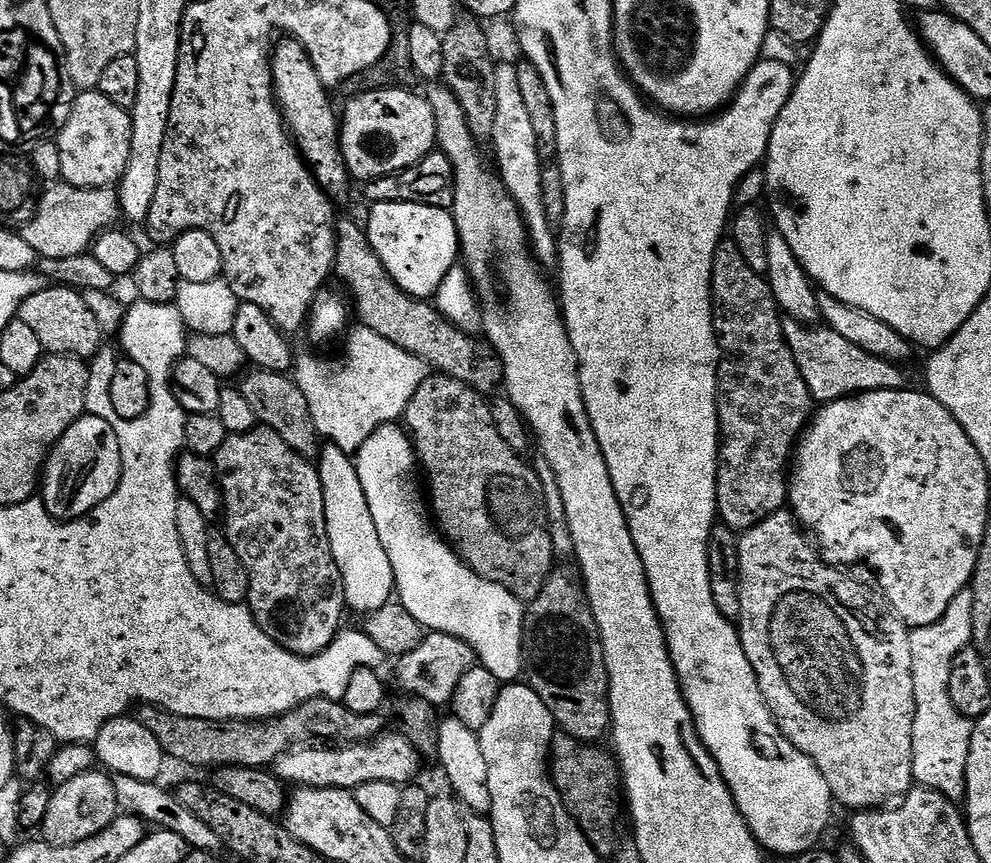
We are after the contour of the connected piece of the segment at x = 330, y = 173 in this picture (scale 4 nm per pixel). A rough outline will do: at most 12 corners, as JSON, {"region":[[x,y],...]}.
{"region":[[284,38],[272,90],[321,188],[341,202],[350,177],[340,120],[308,52]]}

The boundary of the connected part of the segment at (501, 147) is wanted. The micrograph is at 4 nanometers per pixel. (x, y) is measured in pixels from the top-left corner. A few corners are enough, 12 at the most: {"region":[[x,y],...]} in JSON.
{"region":[[496,64],[490,145],[541,269],[558,232],[544,205],[538,138],[516,64]]}

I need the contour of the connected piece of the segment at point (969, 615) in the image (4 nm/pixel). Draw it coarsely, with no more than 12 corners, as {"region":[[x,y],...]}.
{"region":[[963,588],[909,631],[912,779],[957,802],[973,721],[948,696],[952,660],[973,643]]}

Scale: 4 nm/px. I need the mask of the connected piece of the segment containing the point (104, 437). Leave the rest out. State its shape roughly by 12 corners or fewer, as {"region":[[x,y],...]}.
{"region":[[85,414],[42,469],[58,522],[114,494],[122,454],[112,421]]}

